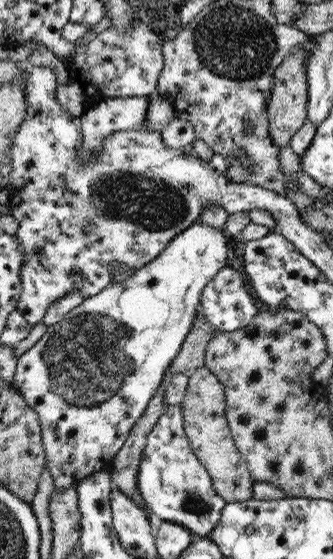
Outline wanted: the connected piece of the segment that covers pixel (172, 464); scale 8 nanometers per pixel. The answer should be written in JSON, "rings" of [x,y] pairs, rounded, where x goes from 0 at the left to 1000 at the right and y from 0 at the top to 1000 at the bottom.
{"rings":[[[517,725],[495,730],[471,757],[450,767],[435,803],[426,803],[426,816],[411,844],[411,871],[450,918],[471,919],[486,932],[520,934],[556,946],[580,964],[592,961],[625,962],[625,957],[646,946],[652,934],[664,932],[664,911],[676,907],[679,896],[652,886],[643,877],[637,857],[613,837],[613,832],[580,807],[571,785],[553,769],[553,746],[547,725]]]}

